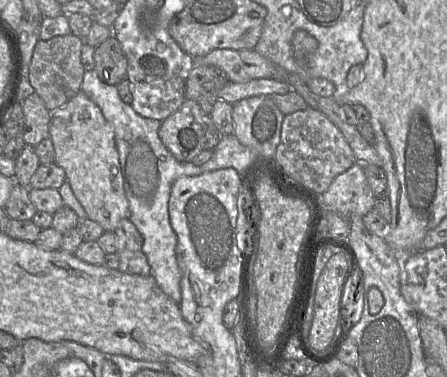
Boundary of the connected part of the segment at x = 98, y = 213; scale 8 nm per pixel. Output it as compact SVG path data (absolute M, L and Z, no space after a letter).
M80 90L62 107L50 111L49 137L55 151L55 163L66 174L76 199L83 206L87 218L99 223L104 231L114 231L119 222L130 218L129 203L124 191L119 154L115 144L114 128L103 116L100 108Z

